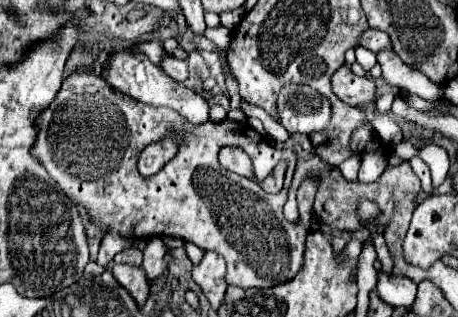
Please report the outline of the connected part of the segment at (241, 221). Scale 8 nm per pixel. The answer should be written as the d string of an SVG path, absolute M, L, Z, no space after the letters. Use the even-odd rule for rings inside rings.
M78 68L72 72L64 84L60 86L56 98L50 108L40 112L36 118L36 142L32 148L32 156L50 170L50 178L58 184L58 188L74 202L80 204L90 222L104 232L116 232L122 238L142 240L150 236L174 236L186 242L194 242L202 250L212 250L224 256L228 274L226 282L230 286L240 288L270 288L282 284L300 270L304 240L310 232L312 220L312 202L316 194L316 178L302 182L302 198L300 198L300 218L298 222L288 222L282 216L282 206L286 202L286 194L296 168L296 154L292 150L276 150L270 146L256 130L252 130L246 122L206 122L204 126L190 128L188 142L180 148L180 152L154 176L144 178L138 168L138 156L148 142L160 140L166 128L180 126L180 118L166 108L144 106L142 102L110 88L102 74L96 74L92 68ZM222 146L238 146L254 160L254 178L246 178L234 172L228 172L218 162L218 150ZM278 162L286 162L286 178L284 188L278 194L266 194L260 188L260 182L272 174Z

